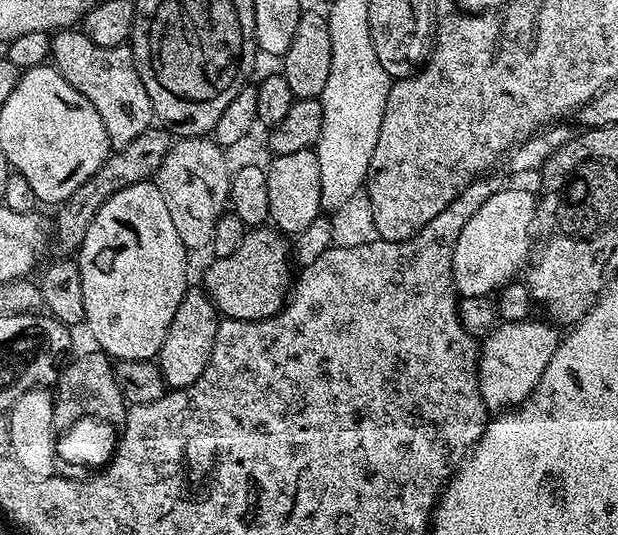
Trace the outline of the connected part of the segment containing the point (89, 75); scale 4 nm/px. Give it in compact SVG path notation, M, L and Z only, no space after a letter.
M66 29L52 36L51 63L72 87L79 89L79 93L95 105L95 113L103 117L110 148L131 145L139 133L154 126L153 102L151 97L147 97L147 89L143 89L139 69L133 60L132 46L95 45L95 41L88 39L84 31Z

